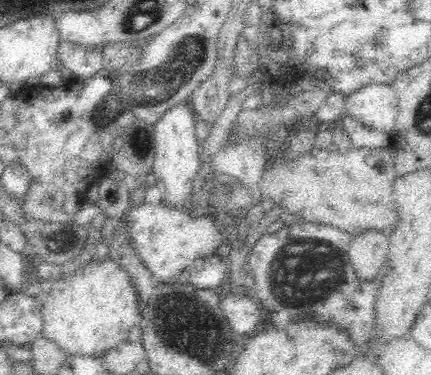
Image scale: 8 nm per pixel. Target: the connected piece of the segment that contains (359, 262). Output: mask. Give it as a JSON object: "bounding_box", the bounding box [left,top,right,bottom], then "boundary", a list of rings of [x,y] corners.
{"bounding_box":[348,228,390,280],"boundary":[[[369,228],[360,231],[360,234],[354,234],[349,242],[348,256],[356,266],[356,274],[360,274],[360,278],[364,280],[372,278],[372,274],[378,272],[380,264],[387,260],[390,248],[388,234],[386,231]]]}

